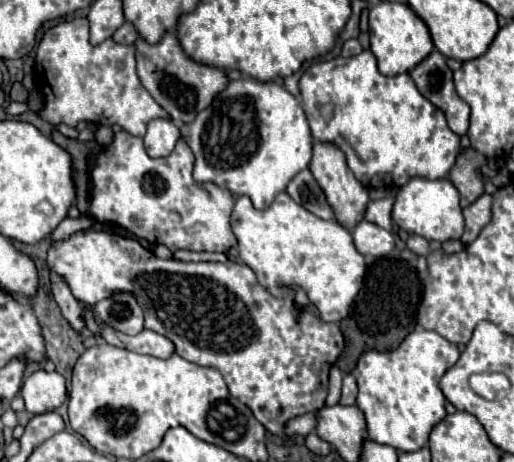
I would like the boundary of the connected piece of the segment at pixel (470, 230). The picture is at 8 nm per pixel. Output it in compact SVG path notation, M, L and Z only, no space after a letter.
M484 193L476 203L468 205L464 209L466 229L464 229L464 235L460 241L464 245L470 245L478 237L478 233L484 229L484 225L488 225L490 217L492 217L492 197Z

